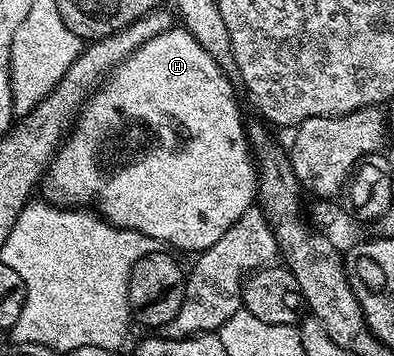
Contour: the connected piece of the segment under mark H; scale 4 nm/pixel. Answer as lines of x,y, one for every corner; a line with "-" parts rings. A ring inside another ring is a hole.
174,25
169,31
151,37
106,75
100,86
86,100
60,147
52,155
47,170
47,183
49,181
54,195
52,198
61,205
92,208
106,223
138,231
157,240
158,244
170,243
181,251
200,253
215,245
215,241
219,241
219,237
223,237
223,233
227,233
227,229
231,229
231,225
235,225
235,221
239,221
239,217
243,217
245,210
254,206
257,199
257,168
249,146
247,123
246,120
241,120
241,111
237,108
237,99
233,96
229,78
226,71
210,57
207,49
203,49
203,45
199,45
199,41
195,41
195,37
191,37
191,33
184,27

